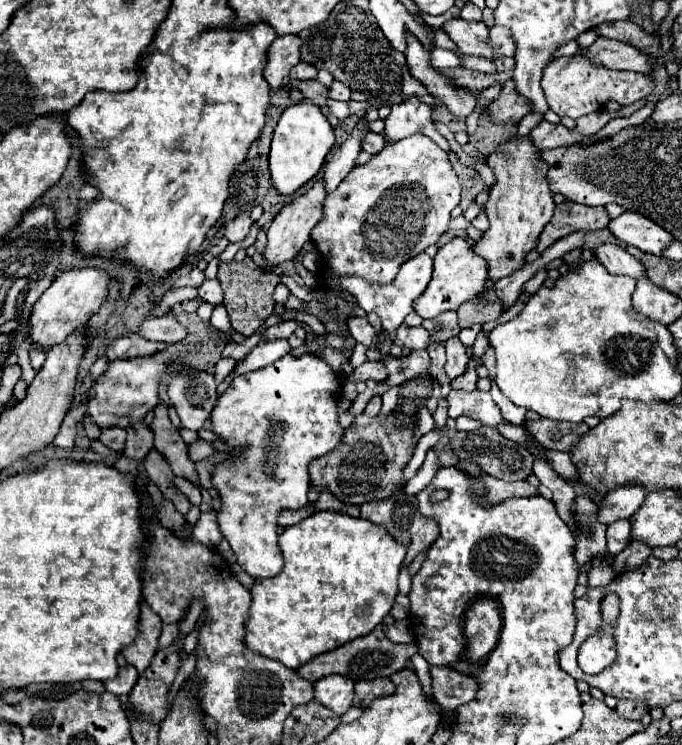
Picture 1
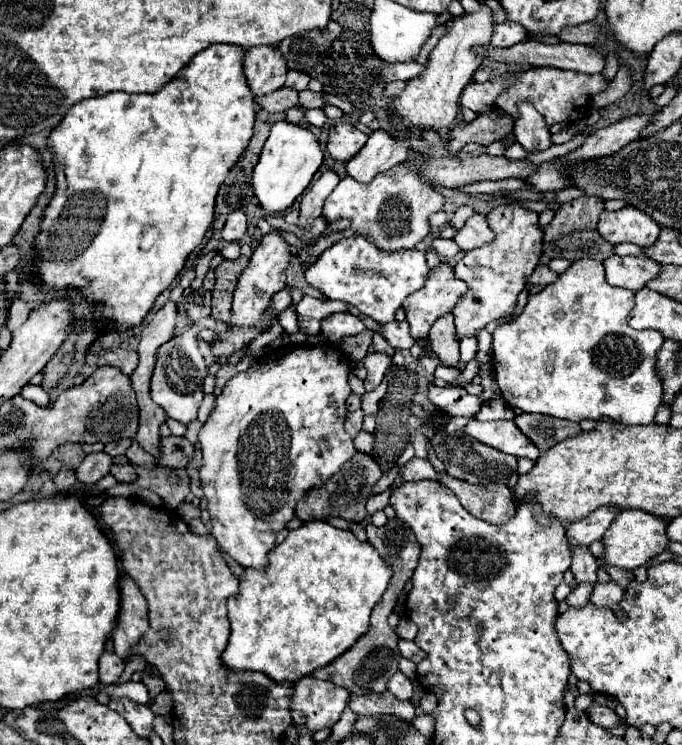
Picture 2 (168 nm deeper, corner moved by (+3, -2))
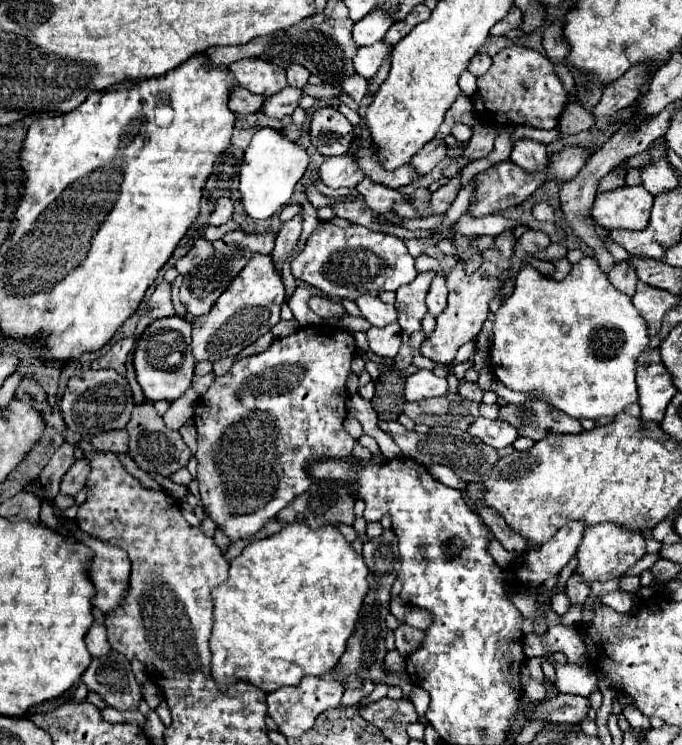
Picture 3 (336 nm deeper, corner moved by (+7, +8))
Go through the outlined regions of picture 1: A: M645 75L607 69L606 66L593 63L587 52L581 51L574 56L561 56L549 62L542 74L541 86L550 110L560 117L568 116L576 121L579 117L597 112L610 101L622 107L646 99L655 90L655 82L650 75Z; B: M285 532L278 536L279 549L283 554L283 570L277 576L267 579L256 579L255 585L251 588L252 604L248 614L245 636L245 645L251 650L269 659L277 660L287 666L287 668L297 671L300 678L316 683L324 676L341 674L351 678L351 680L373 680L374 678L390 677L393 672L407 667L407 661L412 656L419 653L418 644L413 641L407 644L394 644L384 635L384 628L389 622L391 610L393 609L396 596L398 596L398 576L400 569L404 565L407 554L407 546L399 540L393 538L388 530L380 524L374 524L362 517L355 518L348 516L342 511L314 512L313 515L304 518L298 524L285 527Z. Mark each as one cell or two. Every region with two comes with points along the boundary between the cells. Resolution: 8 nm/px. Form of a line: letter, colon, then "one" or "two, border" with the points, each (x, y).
A: one
B: two, border (386, 623), (382, 622), (365, 635), (346, 641), (334, 649), (312, 657), (296, 670)

